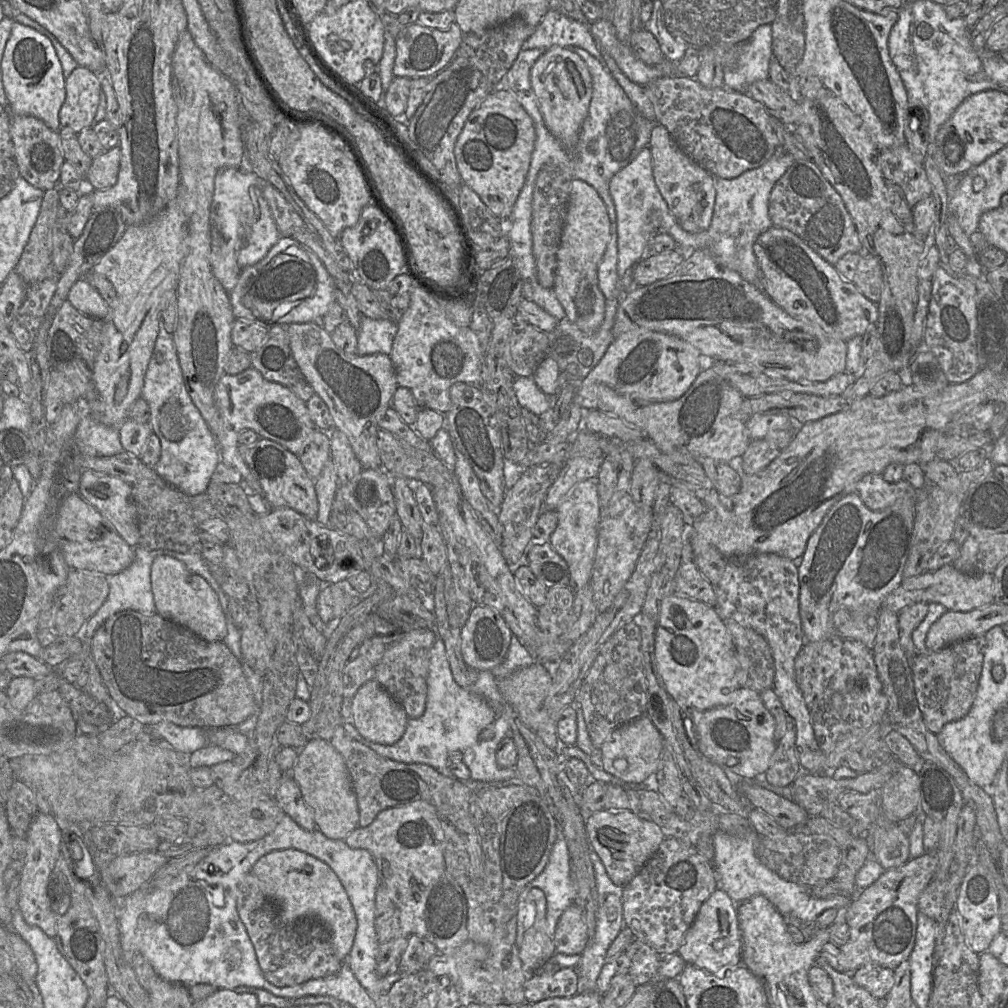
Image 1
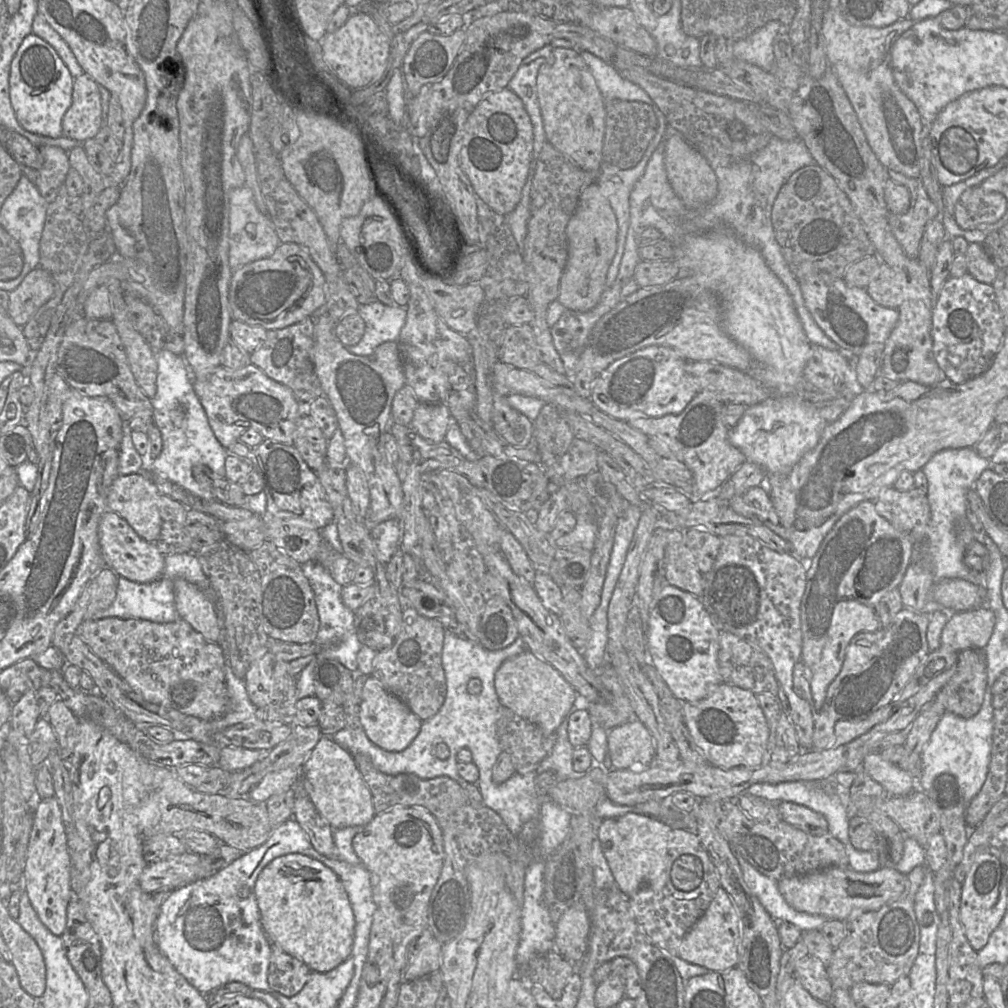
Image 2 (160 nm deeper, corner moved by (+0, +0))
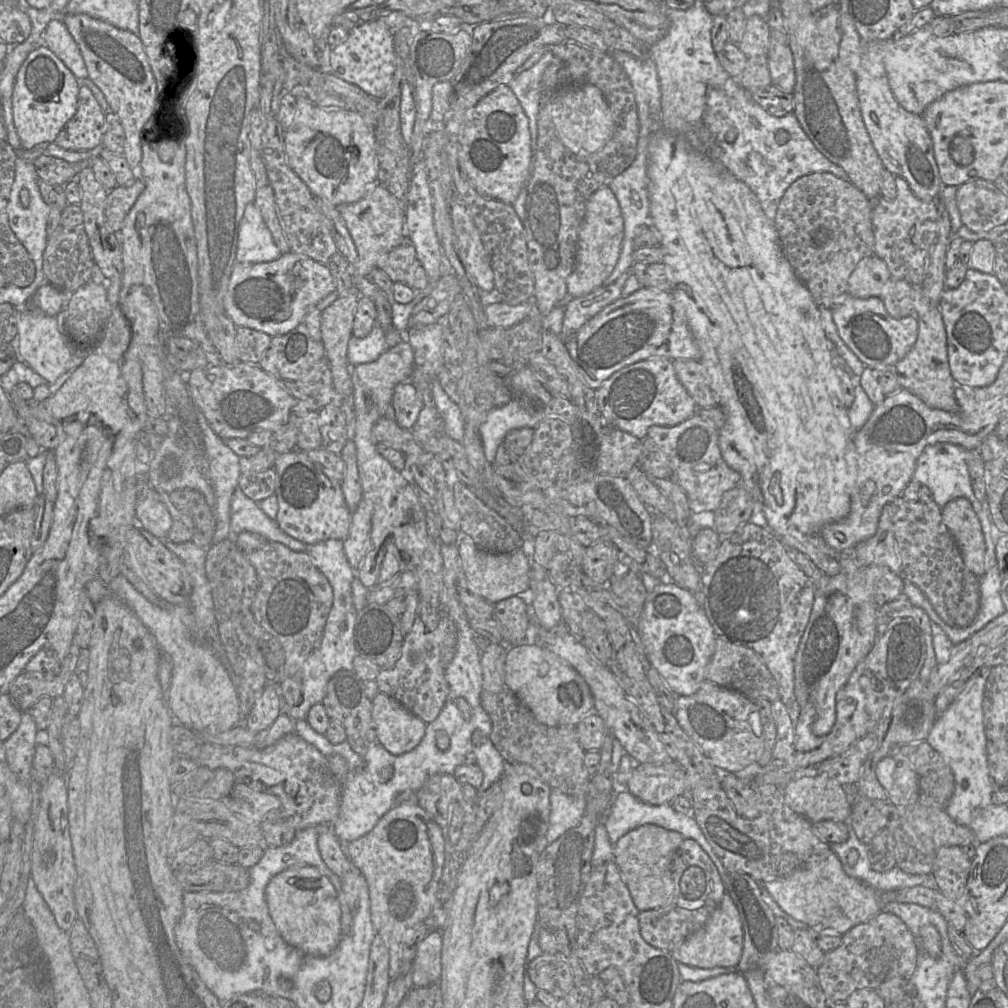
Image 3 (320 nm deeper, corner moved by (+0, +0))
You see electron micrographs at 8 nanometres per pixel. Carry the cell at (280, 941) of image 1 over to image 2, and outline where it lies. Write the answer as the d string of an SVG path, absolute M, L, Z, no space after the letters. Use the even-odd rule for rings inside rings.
M272 945L267 973L271 989L286 997L295 996L306 984L310 972L306 964Z

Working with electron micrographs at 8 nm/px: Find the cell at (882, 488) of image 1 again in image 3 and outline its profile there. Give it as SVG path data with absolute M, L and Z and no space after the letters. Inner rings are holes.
M901 495L890 503L893 534L901 559L901 576L915 584L927 597L938 616L949 626L972 624L980 608L980 582L965 565L960 550L943 522L935 501L908 501Z

